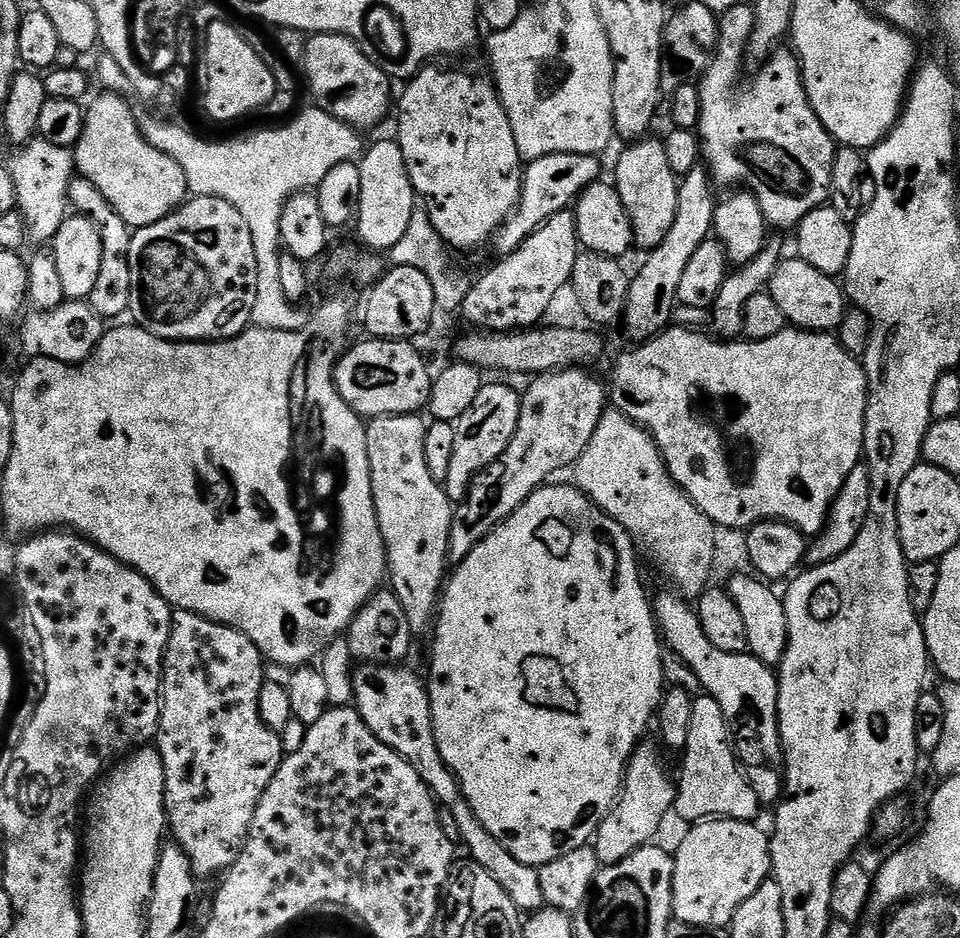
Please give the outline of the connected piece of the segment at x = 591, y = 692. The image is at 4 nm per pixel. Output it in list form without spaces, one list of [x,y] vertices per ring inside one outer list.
[[[549,482],[530,494],[530,498],[526,498],[526,502],[522,502],[510,518],[503,520],[489,536],[482,538],[482,542],[466,554],[462,563],[455,565],[456,573],[447,577],[438,604],[438,615],[434,620],[436,637],[432,640],[432,665],[426,675],[438,750],[448,769],[456,775],[466,802],[470,802],[478,822],[482,822],[482,826],[486,826],[486,830],[490,830],[490,834],[494,834],[494,838],[498,838],[498,842],[502,842],[502,846],[506,846],[506,850],[514,854],[520,864],[529,864],[534,869],[578,850],[595,837],[600,823],[620,799],[628,759],[635,752],[636,745],[645,739],[644,731],[653,723],[656,711],[660,709],[660,699],[666,691],[662,637],[656,626],[650,592],[648,596],[640,581],[637,545],[632,534],[571,483],[556,483]]]

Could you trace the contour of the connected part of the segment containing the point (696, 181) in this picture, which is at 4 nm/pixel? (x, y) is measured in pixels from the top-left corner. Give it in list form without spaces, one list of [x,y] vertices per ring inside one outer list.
[[[698,166],[690,170],[679,181],[678,214],[674,214],[674,226],[670,234],[662,238],[658,247],[651,249],[644,260],[644,265],[628,281],[628,297],[622,317],[622,328],[628,331],[632,342],[643,342],[660,335],[673,323],[672,311],[678,305],[676,295],[678,285],[682,282],[682,273],[686,270],[690,258],[698,251],[698,246],[713,235],[715,210],[718,196],[712,193],[714,181],[708,174],[707,167]]]

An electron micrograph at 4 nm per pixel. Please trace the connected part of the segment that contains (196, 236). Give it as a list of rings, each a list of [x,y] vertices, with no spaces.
[[[192,196],[166,218],[133,231],[128,312],[150,334],[185,342],[229,340],[252,324],[254,294],[258,294],[254,238],[230,202]]]

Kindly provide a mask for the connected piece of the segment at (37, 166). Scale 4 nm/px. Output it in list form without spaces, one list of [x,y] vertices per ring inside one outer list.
[[[39,138],[17,147],[12,160],[7,161],[14,178],[16,206],[28,224],[28,235],[33,241],[51,242],[58,234],[62,222],[69,215],[68,187],[74,178],[74,156],[67,148],[50,146],[50,142]]]

